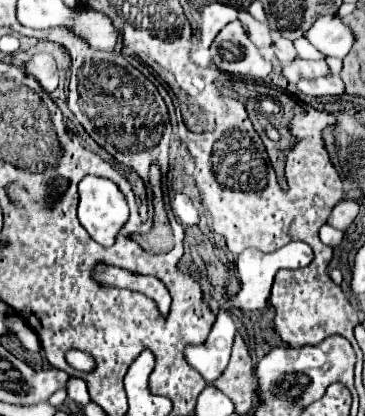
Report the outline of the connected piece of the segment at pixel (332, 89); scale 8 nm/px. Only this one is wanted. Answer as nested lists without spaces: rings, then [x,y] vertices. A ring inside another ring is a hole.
[[[340,76],[302,80],[298,88],[308,96],[342,96],[344,94],[344,82]]]

